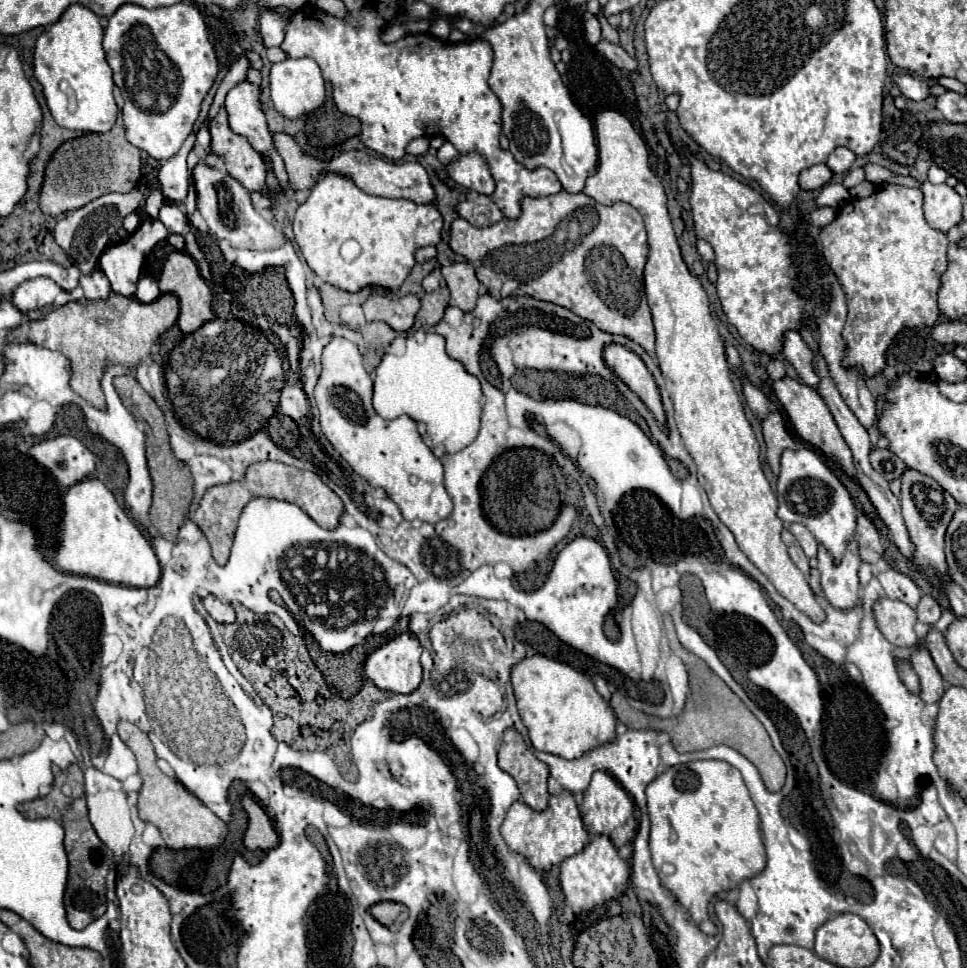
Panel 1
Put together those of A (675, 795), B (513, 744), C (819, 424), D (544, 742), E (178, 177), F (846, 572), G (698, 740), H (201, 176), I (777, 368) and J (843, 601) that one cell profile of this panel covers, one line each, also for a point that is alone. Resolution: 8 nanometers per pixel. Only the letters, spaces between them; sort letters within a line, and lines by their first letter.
A
B
C
D
E
F J
G
H
I

